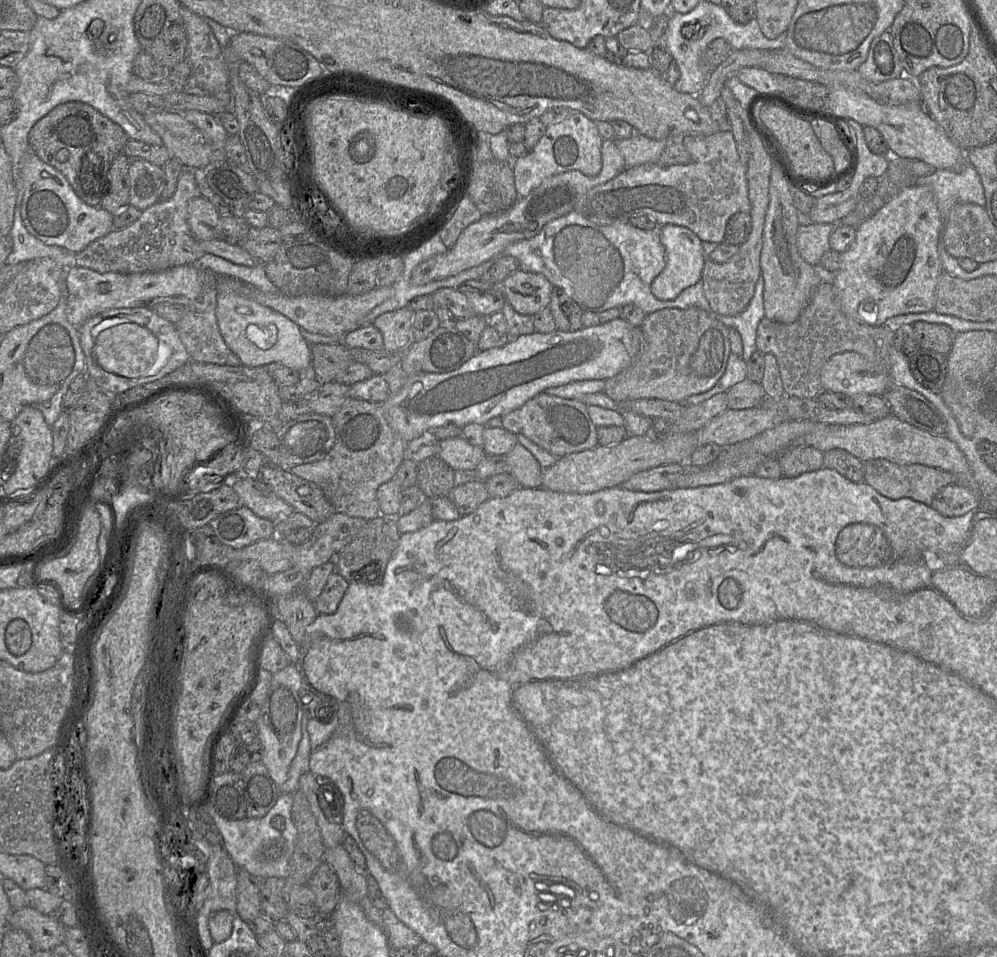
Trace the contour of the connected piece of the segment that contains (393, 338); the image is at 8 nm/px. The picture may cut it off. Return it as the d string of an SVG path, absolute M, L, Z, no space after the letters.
M402 307L385 312L374 320L373 325L383 336L385 352L402 352L410 344L410 328L414 313L411 308Z

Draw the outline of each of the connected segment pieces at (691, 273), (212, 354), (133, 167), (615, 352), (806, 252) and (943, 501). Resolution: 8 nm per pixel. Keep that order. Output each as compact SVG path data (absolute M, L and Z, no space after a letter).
M664 225L659 227L660 241L665 249L665 267L651 284L652 294L660 300L673 300L684 289L700 281L707 256L702 249L702 240L684 226Z
M203 271L204 287L200 295L184 306L181 320L175 323L177 332L184 344L190 360L227 366L241 366L241 360L228 348L219 330L216 317L217 281L218 276L209 271Z
M130 159L129 204L143 211L160 200L163 168L144 159Z
M616 318L609 322L582 327L576 331L555 330L550 333L521 335L502 347L477 351L458 369L446 373L419 373L406 377L398 393L383 402L385 416L392 428L410 442L431 428L454 424L463 427L470 423L487 425L496 417L520 408L529 399L551 387L581 380L606 380L627 368L641 347L641 327Z
M802 219L796 234L796 243L801 257L810 265L820 265L825 252L830 250L829 238L834 229L830 223L810 223Z
M950 484L937 493L931 506L944 516L955 517L979 507L980 499L968 488Z

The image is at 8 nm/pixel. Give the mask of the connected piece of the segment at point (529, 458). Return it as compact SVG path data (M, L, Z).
M516 443L506 458L508 473L516 479L520 487L536 488L541 486L543 468L525 447Z

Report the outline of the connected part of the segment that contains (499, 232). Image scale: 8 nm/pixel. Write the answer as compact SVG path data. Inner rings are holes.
M604 140L601 146L602 168L598 175L588 176L572 170L546 178L527 196L519 197L509 208L483 215L471 223L459 235L454 246L444 254L435 255L418 264L411 273L411 284L420 286L437 279L443 279L497 258L511 243L530 239L537 235L545 224L571 212L576 199L594 186L603 184L625 167L624 158L613 140Z

